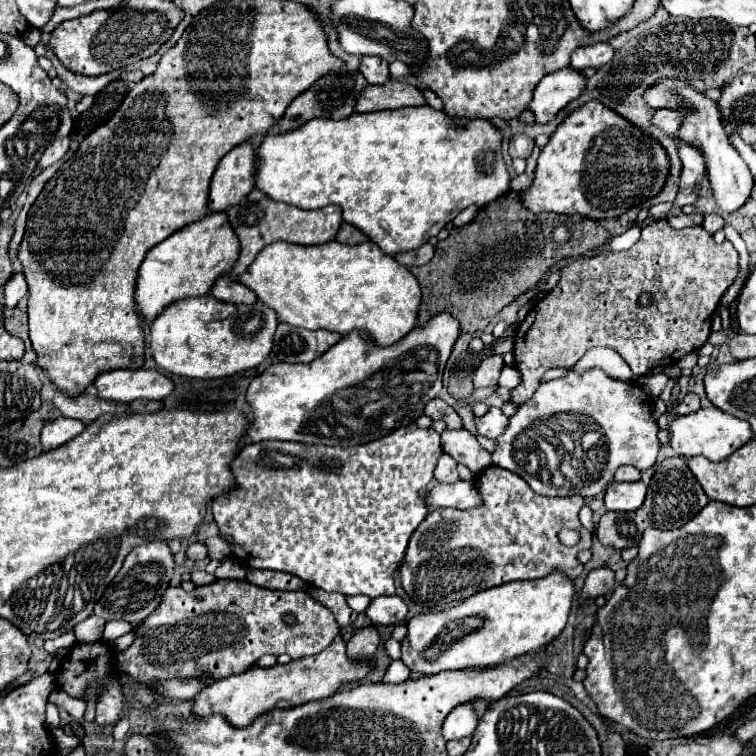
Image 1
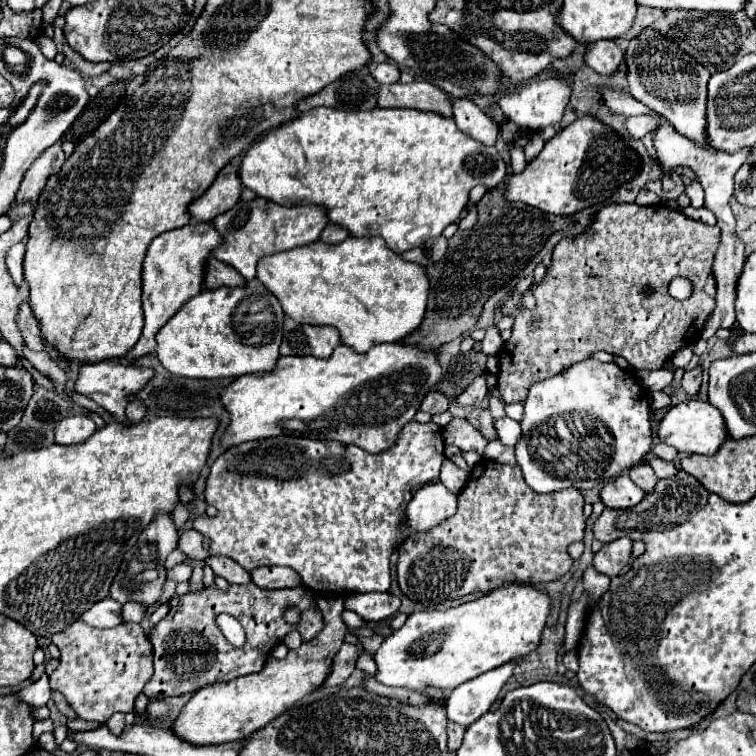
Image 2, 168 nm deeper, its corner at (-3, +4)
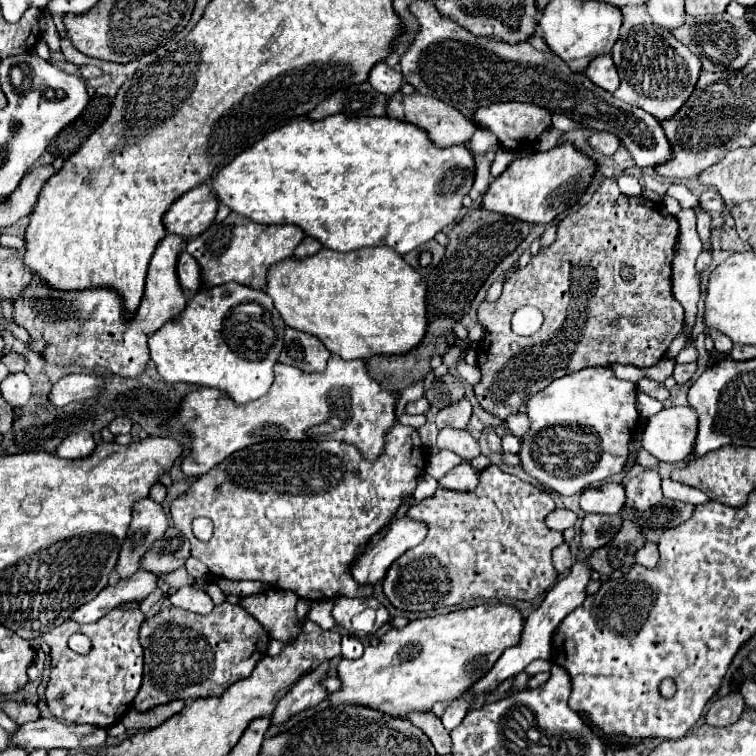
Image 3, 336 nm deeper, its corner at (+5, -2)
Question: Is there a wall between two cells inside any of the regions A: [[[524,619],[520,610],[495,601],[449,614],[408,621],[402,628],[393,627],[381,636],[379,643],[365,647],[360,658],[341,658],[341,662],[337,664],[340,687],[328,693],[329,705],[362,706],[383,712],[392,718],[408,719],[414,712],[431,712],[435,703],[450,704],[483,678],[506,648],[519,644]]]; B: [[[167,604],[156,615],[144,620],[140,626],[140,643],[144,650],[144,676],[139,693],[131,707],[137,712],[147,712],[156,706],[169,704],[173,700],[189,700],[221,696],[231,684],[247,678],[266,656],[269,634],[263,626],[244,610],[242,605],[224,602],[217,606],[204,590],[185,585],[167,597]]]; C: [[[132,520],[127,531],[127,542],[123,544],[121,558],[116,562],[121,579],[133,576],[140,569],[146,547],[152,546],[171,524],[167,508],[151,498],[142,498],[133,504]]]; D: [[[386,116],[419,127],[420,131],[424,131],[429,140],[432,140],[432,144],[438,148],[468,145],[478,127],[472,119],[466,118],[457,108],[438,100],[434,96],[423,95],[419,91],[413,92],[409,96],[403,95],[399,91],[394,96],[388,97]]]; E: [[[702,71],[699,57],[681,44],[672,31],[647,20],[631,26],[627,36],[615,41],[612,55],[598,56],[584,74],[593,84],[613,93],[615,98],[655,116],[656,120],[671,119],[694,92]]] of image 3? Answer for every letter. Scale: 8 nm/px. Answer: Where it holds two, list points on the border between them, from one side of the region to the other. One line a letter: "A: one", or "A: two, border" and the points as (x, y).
A: one
B: two, border (215, 604), (205, 614), (169, 605)
C: one
D: one
E: two, border (612, 55), (611, 59), (619, 78), (619, 85), (614, 93)

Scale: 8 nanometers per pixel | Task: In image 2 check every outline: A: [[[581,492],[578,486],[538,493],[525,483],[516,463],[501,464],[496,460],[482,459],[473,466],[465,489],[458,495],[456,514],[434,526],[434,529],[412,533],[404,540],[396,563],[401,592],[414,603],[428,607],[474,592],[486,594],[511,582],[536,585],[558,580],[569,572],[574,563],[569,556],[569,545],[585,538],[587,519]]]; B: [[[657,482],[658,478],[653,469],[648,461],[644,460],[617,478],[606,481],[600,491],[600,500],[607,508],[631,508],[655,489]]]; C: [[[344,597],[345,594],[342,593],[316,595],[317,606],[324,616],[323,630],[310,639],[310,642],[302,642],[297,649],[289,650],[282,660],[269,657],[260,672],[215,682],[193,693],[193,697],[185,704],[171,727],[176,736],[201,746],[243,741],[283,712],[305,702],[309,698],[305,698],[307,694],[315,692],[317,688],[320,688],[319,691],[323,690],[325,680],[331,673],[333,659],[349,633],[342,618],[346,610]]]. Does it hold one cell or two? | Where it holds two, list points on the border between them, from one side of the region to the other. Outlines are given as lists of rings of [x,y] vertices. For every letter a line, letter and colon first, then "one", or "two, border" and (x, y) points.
A: one
B: two, border (626, 472), (628, 477), (646, 493)
C: one

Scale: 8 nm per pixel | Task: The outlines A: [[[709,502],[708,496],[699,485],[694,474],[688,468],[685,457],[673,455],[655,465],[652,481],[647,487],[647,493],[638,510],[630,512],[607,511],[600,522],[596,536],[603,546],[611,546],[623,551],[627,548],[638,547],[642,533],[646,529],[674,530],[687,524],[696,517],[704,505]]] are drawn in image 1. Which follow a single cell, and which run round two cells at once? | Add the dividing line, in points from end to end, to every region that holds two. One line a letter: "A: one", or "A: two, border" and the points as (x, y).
A: one

